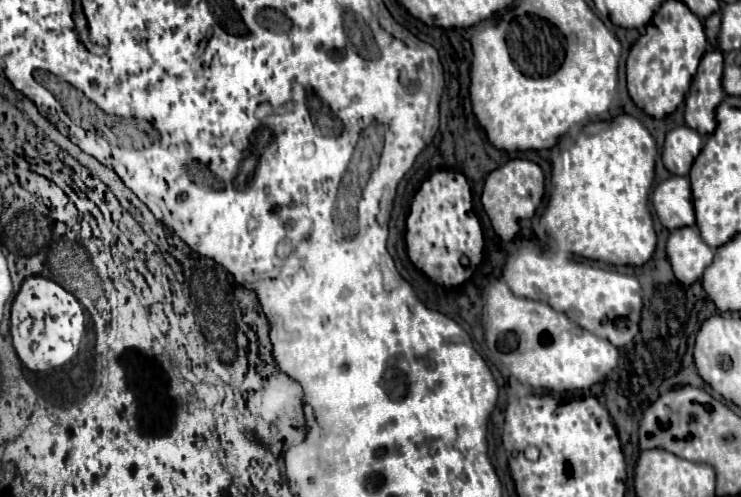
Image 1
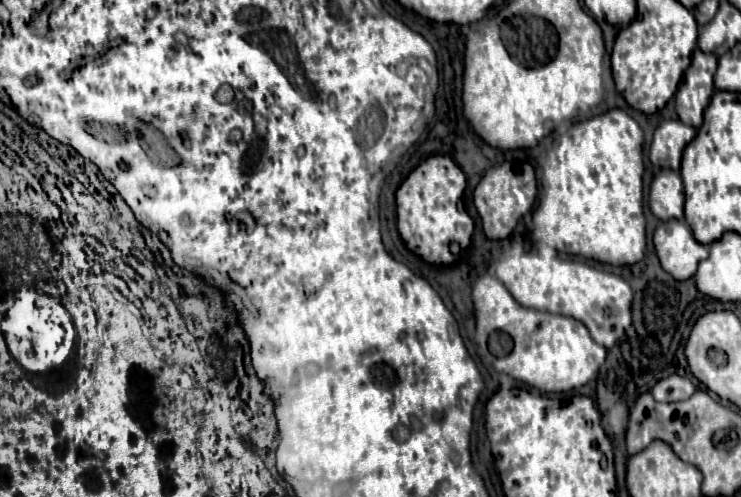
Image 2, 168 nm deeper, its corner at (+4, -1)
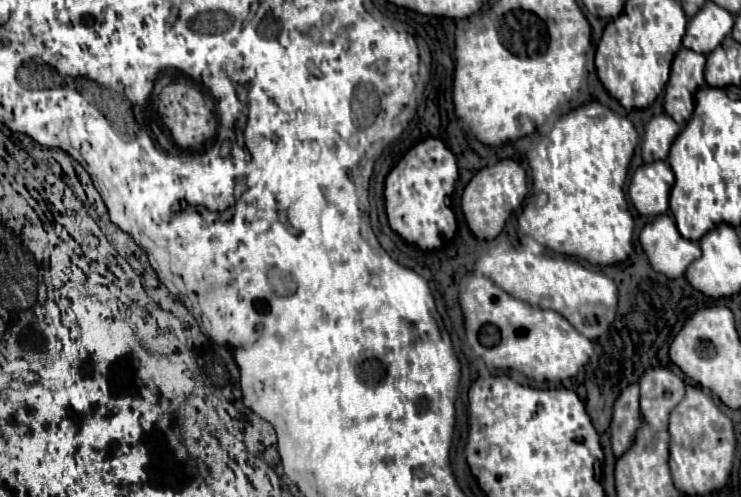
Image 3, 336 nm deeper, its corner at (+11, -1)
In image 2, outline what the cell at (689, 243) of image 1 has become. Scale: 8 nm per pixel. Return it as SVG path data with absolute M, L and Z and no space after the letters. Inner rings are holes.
M680 220L660 222L652 240L662 268L676 280L692 278L698 262L708 258L708 248L696 242L688 224Z

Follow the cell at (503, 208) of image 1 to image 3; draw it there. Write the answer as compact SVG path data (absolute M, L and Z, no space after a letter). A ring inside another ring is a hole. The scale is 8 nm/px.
M499 160L491 168L481 168L463 190L461 208L471 232L481 240L493 240L505 226L507 218L523 204L527 194L525 170L513 160Z

